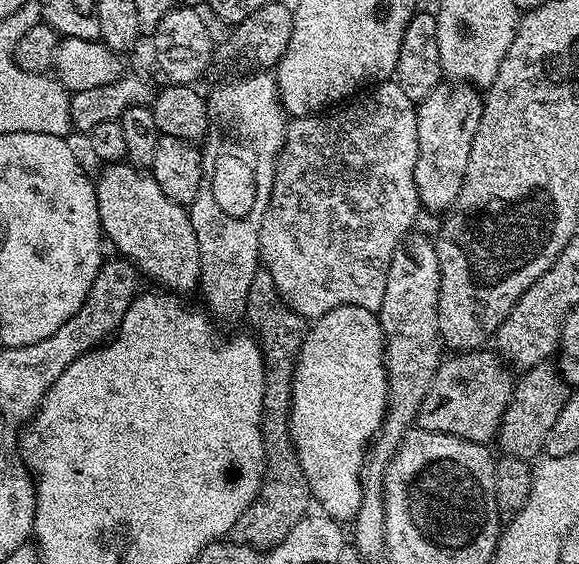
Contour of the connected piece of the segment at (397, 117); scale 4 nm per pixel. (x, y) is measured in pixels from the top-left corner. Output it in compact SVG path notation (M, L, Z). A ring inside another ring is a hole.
M388 80L378 83L369 91L333 111L309 114L305 118L291 118L288 121L287 143L279 153L273 192L263 221L263 232L259 236L259 256L269 276L273 276L273 284L277 284L280 296L286 300L289 308L293 308L293 312L297 312L301 317L314 320L325 316L325 312L333 312L333 308L338 306L360 306L376 312L381 308L381 300L385 300L385 280L389 276L393 256L412 233L411 225L414 224L415 217L421 214L419 193L415 183L415 169L419 159L416 112L416 103L409 100L409 96L402 91L400 85L393 80Z

